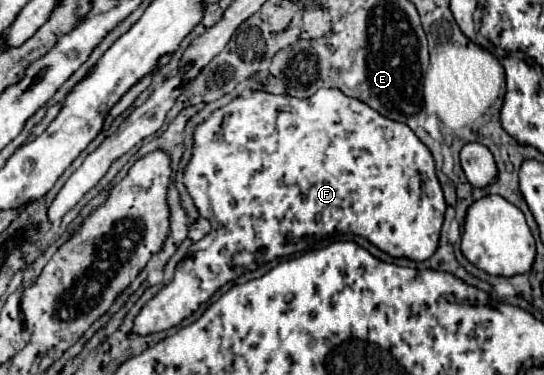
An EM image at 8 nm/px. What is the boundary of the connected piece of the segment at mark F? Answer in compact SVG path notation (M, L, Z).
M317 90L311 98L299 100L299 98L287 98L287 96L275 96L275 94L267 94L267 92L253 92L251 98L235 98L231 104L215 110L201 126L197 126L195 130L195 146L193 146L193 156L191 162L185 170L185 186L199 210L201 216L205 216L211 222L211 232L195 242L189 250L189 256L177 266L175 270L175 278L171 284L163 286L159 290L159 294L155 298L151 298L139 312L139 316L135 318L135 332L137 334L153 334L153 332L161 332L161 330L169 330L171 326L177 326L183 318L191 316L199 304L207 302L223 284L237 280L243 274L243 268L233 266L231 256L237 250L243 248L259 248L259 264L263 262L271 262L275 258L285 258L291 256L295 252L305 250L307 246L313 244L313 236L315 242L319 238L325 238L329 234L335 232L337 224L341 224L341 230L351 230L357 236L367 238L373 246L377 246L379 250L387 252L393 258L409 258L415 262L427 260L439 244L439 230L443 224L443 214L445 214L445 200L443 200L443 192L439 186L439 180L435 176L435 162L431 152L427 150L427 146L423 146L423 142L413 134L413 130L407 124L399 124L399 122L391 122L389 118L383 118L379 112L371 110L367 104L355 100L355 98L347 98L343 92L339 90Z

